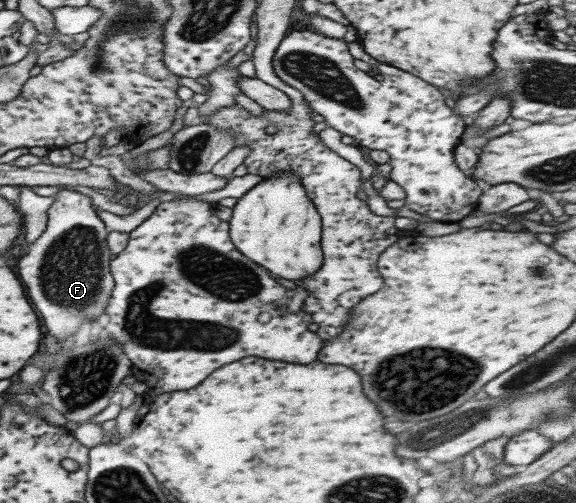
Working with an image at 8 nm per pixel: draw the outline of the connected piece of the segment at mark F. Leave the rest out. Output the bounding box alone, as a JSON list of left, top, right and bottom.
[17,186,114,340]

